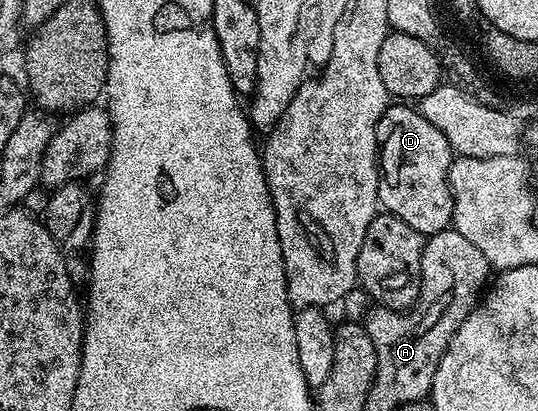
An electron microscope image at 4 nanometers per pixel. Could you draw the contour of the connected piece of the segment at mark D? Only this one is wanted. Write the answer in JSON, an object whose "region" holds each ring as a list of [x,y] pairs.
{"region":[[[403,102],[392,103],[377,126],[379,139],[379,203],[384,213],[401,218],[408,226],[413,226],[424,238],[435,236],[438,232],[448,231],[452,227],[453,194],[447,181],[453,153],[445,134],[423,117],[423,113]]]}

